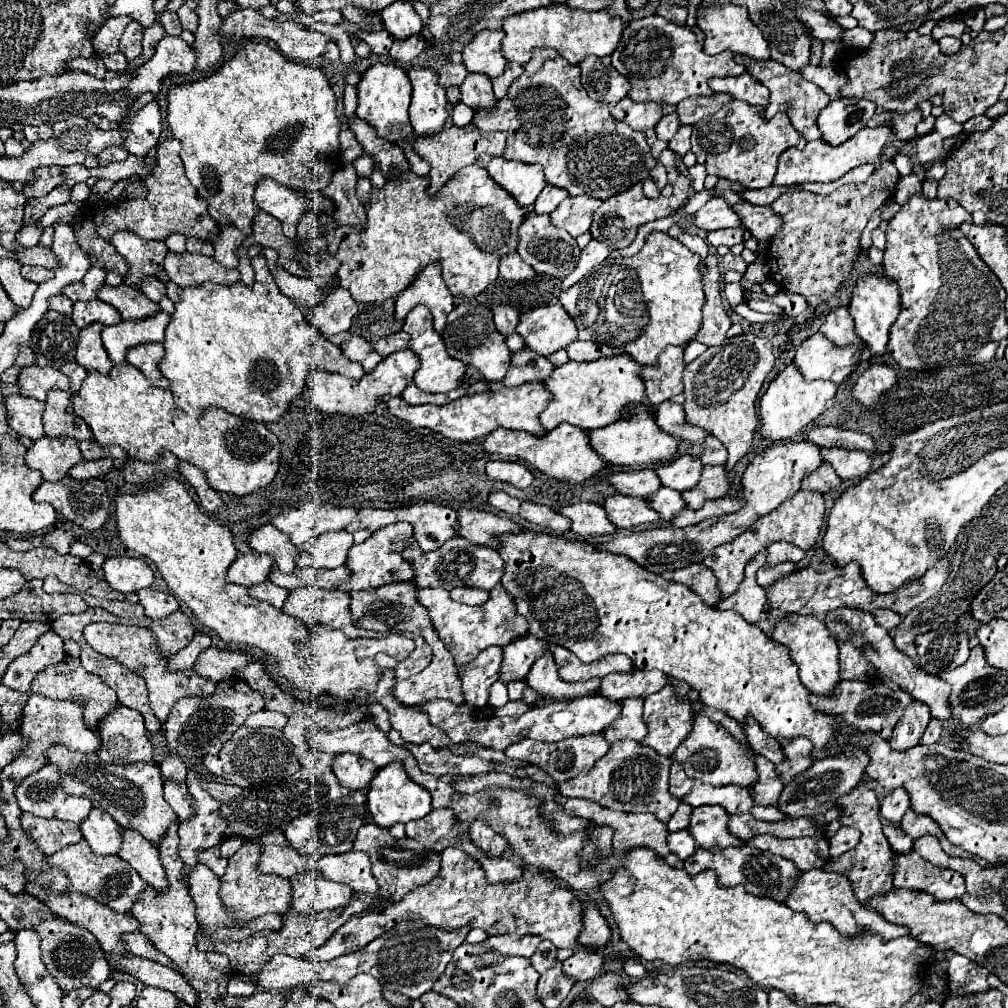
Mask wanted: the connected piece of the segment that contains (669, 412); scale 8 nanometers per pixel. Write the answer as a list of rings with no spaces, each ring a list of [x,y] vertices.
[[[663,401],[655,407],[655,417],[657,417],[657,425],[677,437],[677,439],[685,439],[689,443],[703,443],[705,437],[709,435],[705,429],[701,427],[695,427],[695,425],[689,425],[685,421],[685,411],[683,411],[683,405],[677,405],[677,403],[671,403],[671,401]]]

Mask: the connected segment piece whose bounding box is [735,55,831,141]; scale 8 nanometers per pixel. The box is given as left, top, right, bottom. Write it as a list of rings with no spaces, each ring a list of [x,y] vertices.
[[[735,55],[735,61],[739,61],[747,67],[747,71],[751,71],[751,77],[757,79],[759,83],[763,83],[769,91],[771,91],[771,97],[769,97],[769,105],[765,109],[765,117],[771,119],[777,111],[783,111],[789,115],[793,127],[807,139],[807,141],[813,141],[813,139],[821,139],[821,133],[819,133],[819,127],[817,127],[817,117],[819,117],[819,111],[823,107],[829,105],[829,95],[817,87],[815,83],[809,83],[805,81],[799,73],[795,73],[793,69],[787,69],[783,63],[777,63],[777,61],[751,61],[749,57],[739,57]]]

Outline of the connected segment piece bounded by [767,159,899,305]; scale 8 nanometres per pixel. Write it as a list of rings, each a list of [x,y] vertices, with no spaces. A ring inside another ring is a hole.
[[[889,159],[889,161],[883,161],[865,183],[843,185],[837,191],[833,191],[831,195],[825,195],[825,197],[805,193],[805,191],[783,193],[771,205],[775,215],[779,215],[783,219],[783,225],[781,225],[779,233],[775,233],[775,237],[769,241],[769,251],[767,251],[769,277],[777,285],[781,285],[785,291],[803,295],[809,305],[819,305],[819,303],[829,301],[831,295],[837,293],[839,287],[849,279],[849,273],[851,273],[853,263],[855,263],[855,255],[859,253],[861,231],[865,229],[873,211],[877,211],[887,199],[893,197],[897,179],[899,179],[899,171],[897,171],[895,163]]]

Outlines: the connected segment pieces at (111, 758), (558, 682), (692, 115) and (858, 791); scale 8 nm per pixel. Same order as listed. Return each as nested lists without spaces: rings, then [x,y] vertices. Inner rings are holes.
[[[117,705],[109,717],[103,717],[99,723],[101,749],[97,751],[105,763],[135,763],[135,761],[153,761],[153,747],[147,739],[143,725],[143,715],[125,705]]]
[[[547,651],[543,653],[543,657],[539,657],[535,661],[535,665],[531,665],[531,673],[527,673],[525,677],[527,685],[535,691],[539,691],[545,697],[579,697],[585,695],[593,689],[599,689],[601,679],[593,677],[587,681],[579,681],[579,683],[567,683],[559,677],[557,673],[557,665],[553,661],[553,653]]]
[[[715,93],[711,97],[687,97],[677,105],[677,115],[681,125],[693,125],[705,115],[711,115],[719,111],[727,101],[731,101],[731,95],[727,93]]]
[[[855,787],[847,797],[841,797],[833,807],[841,809],[843,813],[843,825],[855,827],[861,831],[861,841],[853,851],[847,851],[835,859],[829,859],[827,865],[823,865],[823,871],[835,871],[849,879],[855,897],[863,903],[875,893],[887,893],[893,889],[893,875],[891,875],[891,845],[885,839],[881,831],[881,817],[879,817],[879,799],[875,791],[867,787]]]

